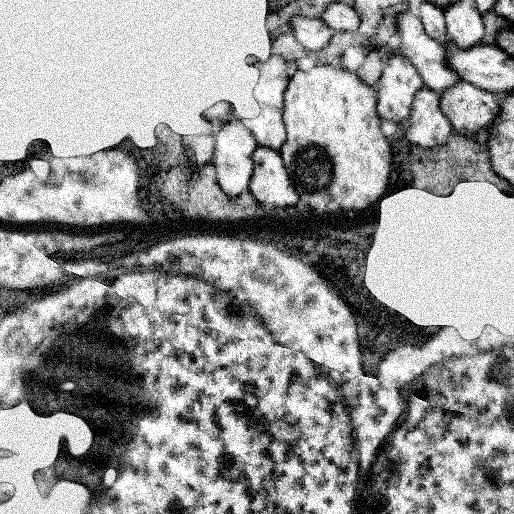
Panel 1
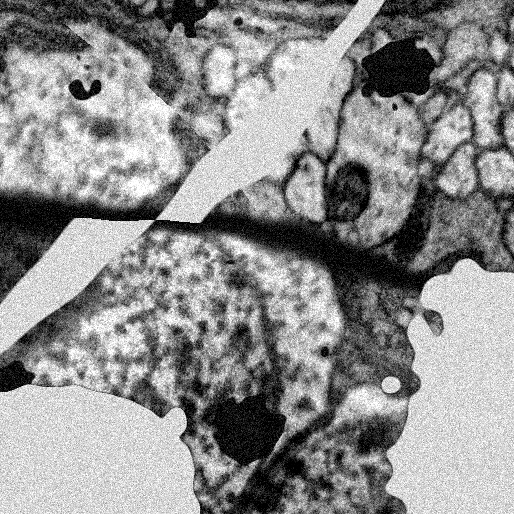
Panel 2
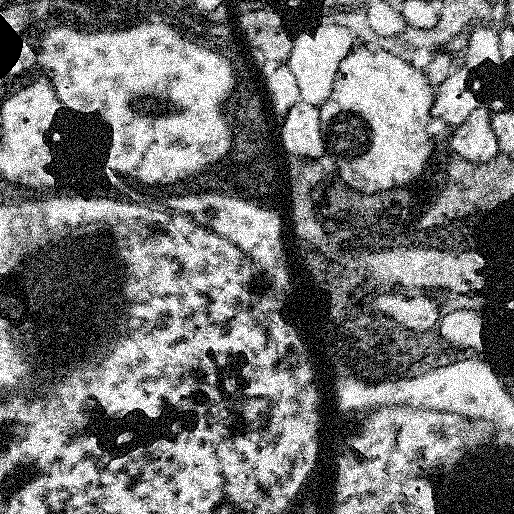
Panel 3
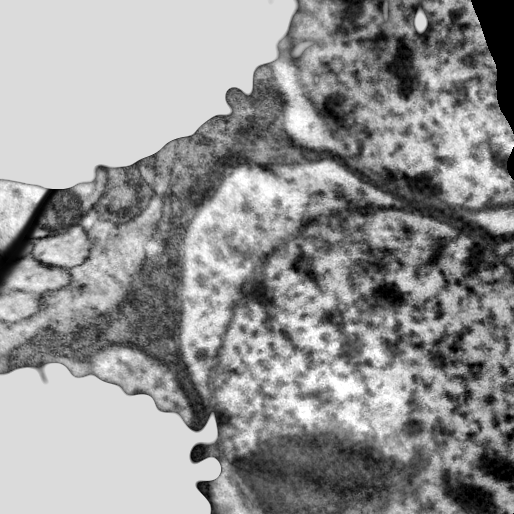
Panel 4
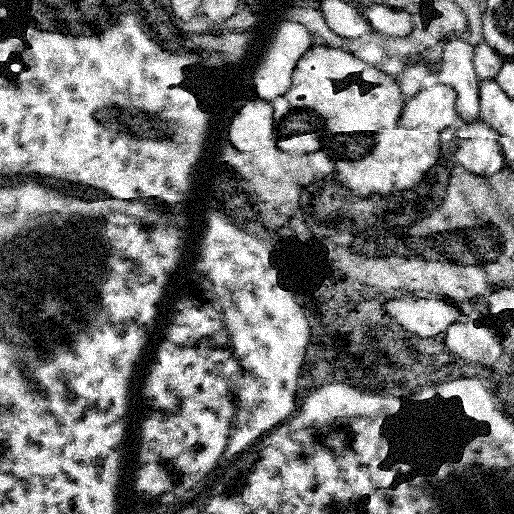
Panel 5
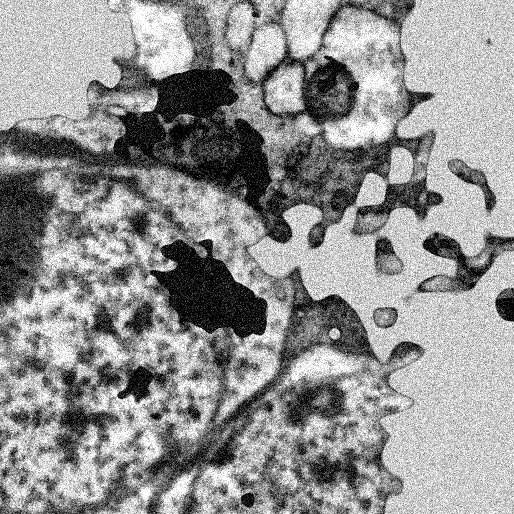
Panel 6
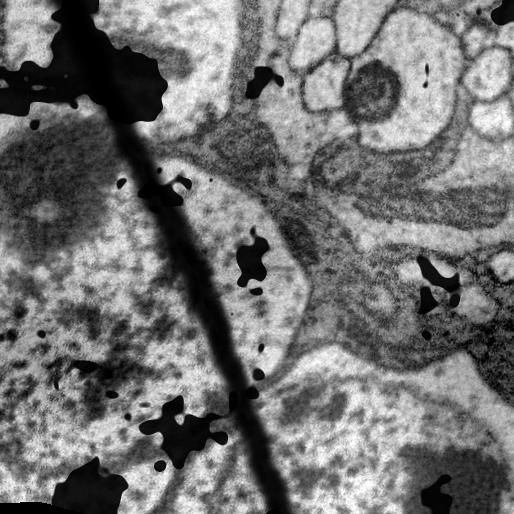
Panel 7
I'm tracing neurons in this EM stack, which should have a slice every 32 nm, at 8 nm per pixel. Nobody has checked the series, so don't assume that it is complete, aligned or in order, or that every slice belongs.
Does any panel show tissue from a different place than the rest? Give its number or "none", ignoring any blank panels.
none

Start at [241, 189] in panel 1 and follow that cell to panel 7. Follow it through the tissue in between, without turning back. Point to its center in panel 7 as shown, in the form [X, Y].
[315, 42]

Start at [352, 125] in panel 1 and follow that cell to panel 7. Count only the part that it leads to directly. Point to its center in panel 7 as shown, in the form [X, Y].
[424, 58]

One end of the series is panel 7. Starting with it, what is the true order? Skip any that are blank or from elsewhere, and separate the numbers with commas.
7, 6, 5, 4, 3, 2, 1

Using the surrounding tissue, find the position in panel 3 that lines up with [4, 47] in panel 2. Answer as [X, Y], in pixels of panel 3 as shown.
[47, 35]

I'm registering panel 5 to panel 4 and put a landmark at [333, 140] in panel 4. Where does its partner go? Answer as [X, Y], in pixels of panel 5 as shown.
[311, 420]

